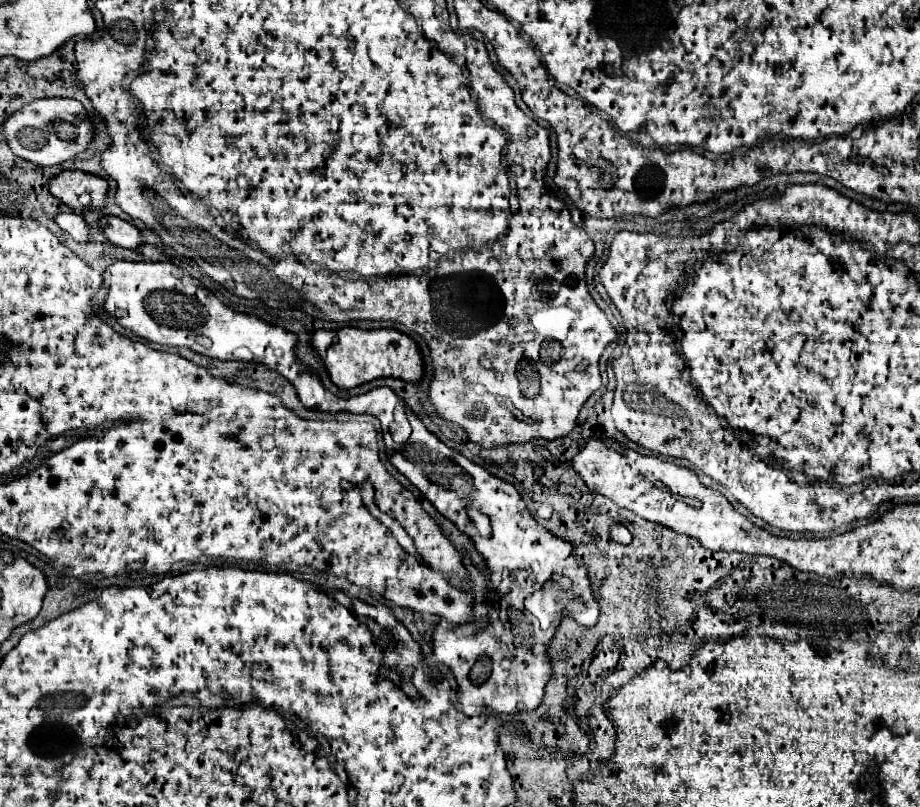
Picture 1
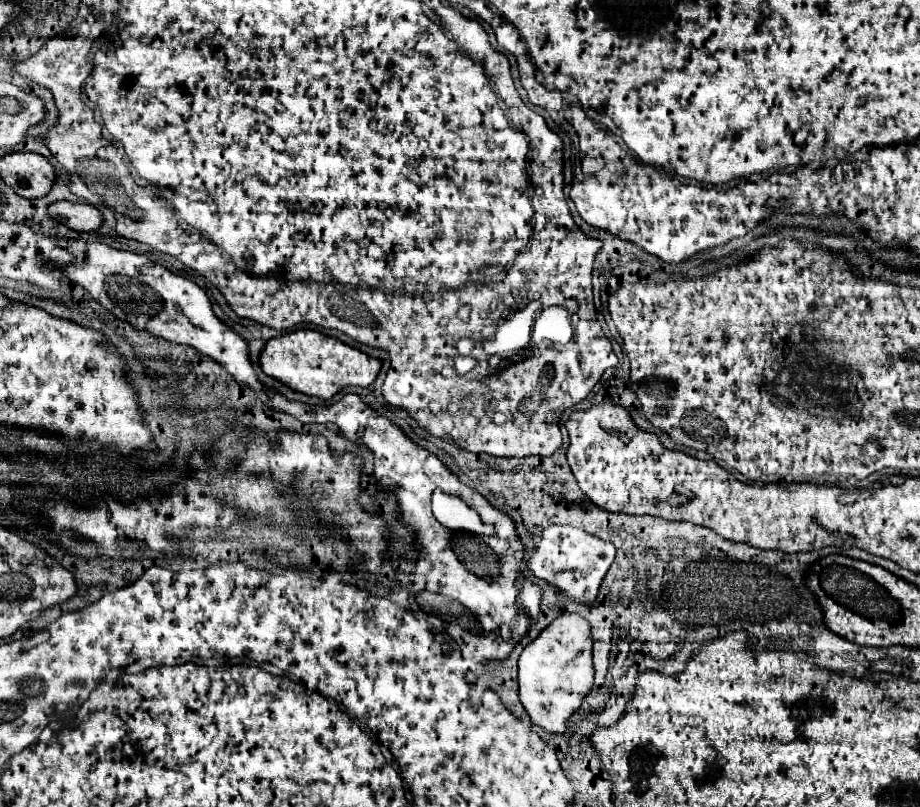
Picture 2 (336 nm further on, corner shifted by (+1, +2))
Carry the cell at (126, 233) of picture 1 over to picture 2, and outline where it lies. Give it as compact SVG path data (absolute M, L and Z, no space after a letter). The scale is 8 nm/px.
M52 202L48 206L50 218L56 222L76 230L76 232L94 232L102 224L102 214L96 210L92 204L82 204L82 202Z

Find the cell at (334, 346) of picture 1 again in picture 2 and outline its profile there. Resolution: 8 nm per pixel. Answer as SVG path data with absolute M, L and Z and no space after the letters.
M296 330L266 342L260 352L260 368L266 376L280 380L296 392L330 400L344 386L370 386L380 372L380 360L366 356L336 338L324 336L322 332Z

